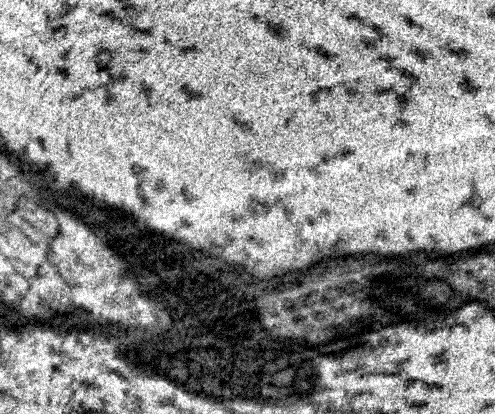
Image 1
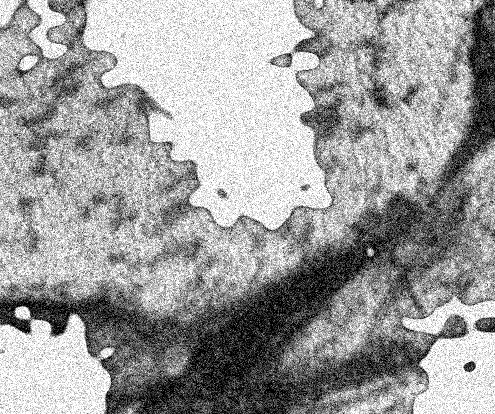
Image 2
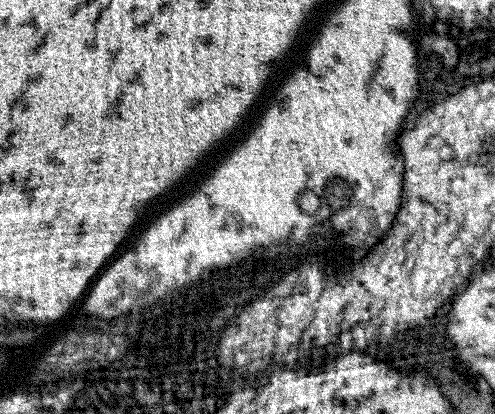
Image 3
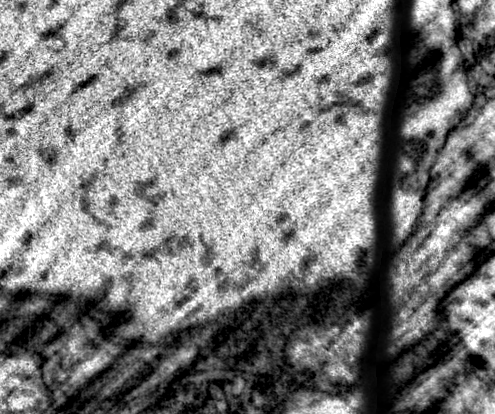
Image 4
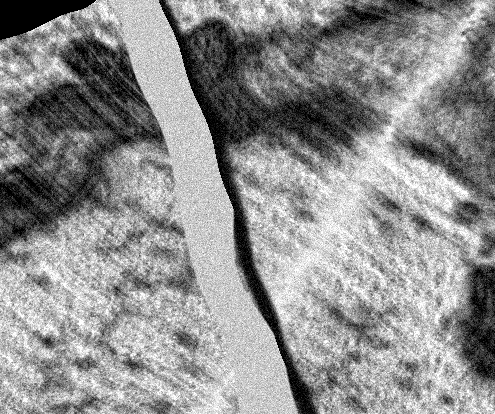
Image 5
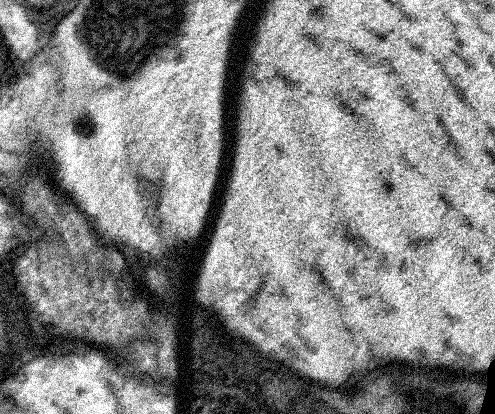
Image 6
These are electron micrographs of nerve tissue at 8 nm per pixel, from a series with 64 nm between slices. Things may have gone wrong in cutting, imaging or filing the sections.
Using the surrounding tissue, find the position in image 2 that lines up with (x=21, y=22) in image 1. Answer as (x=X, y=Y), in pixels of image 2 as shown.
(x=420, y=51)

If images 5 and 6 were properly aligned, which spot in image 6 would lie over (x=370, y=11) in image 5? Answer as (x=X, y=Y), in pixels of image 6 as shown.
(x=67, y=339)

